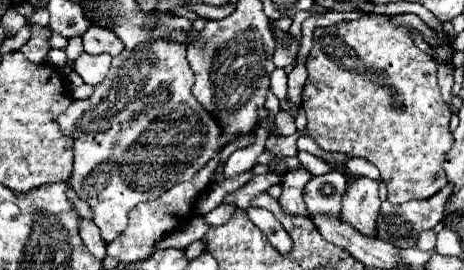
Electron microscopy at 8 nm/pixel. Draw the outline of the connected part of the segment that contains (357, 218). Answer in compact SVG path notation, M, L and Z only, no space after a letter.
M354 178L346 184L340 218L364 236L376 236L376 220L380 214L378 182L370 178Z

